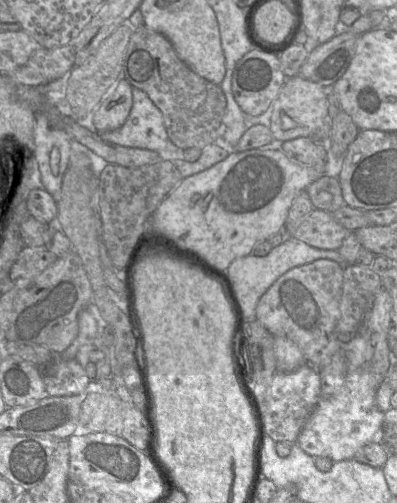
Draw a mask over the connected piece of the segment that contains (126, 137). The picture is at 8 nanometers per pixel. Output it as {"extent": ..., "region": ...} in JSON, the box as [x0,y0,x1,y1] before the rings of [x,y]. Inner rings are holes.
{"extent":[98,88,184,159],"region":[[[132,88],[133,104],[126,122],[118,129],[98,132],[108,143],[131,148],[156,151],[160,159],[184,159],[182,149],[176,147],[168,137],[163,115],[148,95]]]}

